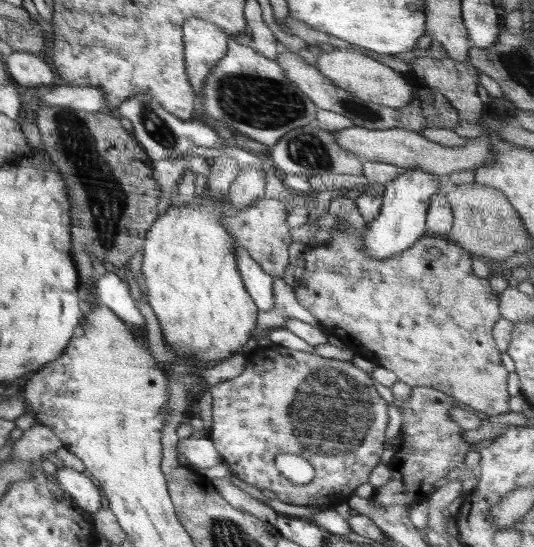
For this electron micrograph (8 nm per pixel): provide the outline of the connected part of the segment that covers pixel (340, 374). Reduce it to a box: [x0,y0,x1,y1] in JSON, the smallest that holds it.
[208,343,389,509]

